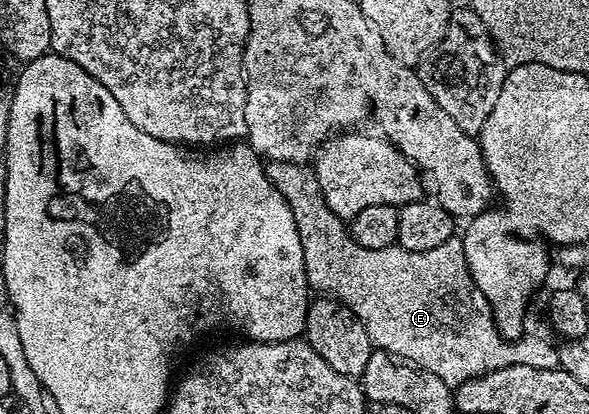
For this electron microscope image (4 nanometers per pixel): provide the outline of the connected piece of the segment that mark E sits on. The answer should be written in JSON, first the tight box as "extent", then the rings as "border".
{"extent":[269,162,541,388],"border":[[[272,162],[269,177],[272,186],[282,194],[295,218],[299,229],[299,239],[303,249],[303,271],[307,274],[307,284],[312,291],[330,296],[343,303],[354,318],[365,328],[372,347],[376,351],[391,355],[425,372],[437,376],[452,388],[460,386],[465,380],[497,372],[517,364],[525,366],[540,365],[541,358],[523,340],[503,338],[495,327],[495,318],[486,298],[475,288],[475,281],[465,260],[462,237],[453,236],[429,252],[409,252],[399,245],[370,250],[361,248],[351,239],[344,219],[338,218],[325,204],[310,169],[293,162]]]}

